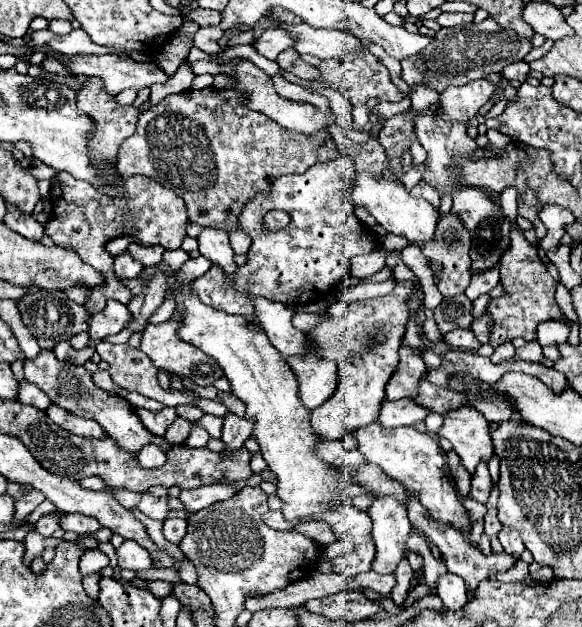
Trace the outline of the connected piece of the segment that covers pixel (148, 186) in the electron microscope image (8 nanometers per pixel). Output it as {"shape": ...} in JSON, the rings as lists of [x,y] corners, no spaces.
{"shape":[[[66,172],[56,174],[56,178],[52,180],[52,190],[50,190],[52,218],[46,224],[48,236],[54,240],[54,244],[72,246],[86,264],[94,266],[106,278],[106,286],[94,288],[90,294],[90,300],[84,304],[88,312],[104,310],[108,300],[118,300],[122,304],[128,304],[132,298],[132,292],[124,284],[118,284],[118,278],[112,268],[114,260],[104,250],[104,244],[108,240],[132,232],[136,240],[144,246],[160,244],[162,248],[174,250],[174,248],[180,248],[182,240],[186,238],[186,226],[188,226],[186,206],[184,206],[184,200],[176,196],[176,192],[144,176],[124,178],[122,182],[126,188],[126,196],[112,198],[112,196],[100,194],[92,184],[74,180]]]}

